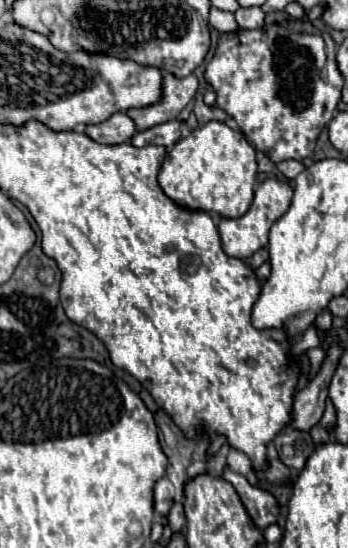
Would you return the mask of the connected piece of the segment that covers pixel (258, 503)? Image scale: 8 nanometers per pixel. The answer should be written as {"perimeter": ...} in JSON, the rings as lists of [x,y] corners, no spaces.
{"perimeter":[[[224,468],[222,478],[236,488],[236,492],[238,492],[238,496],[240,496],[246,512],[250,514],[252,522],[258,528],[266,528],[268,524],[278,522],[280,510],[278,510],[276,500],[274,500],[272,494],[268,494],[266,490],[260,490],[258,486],[252,486],[242,474],[232,472],[230,468]]]}

